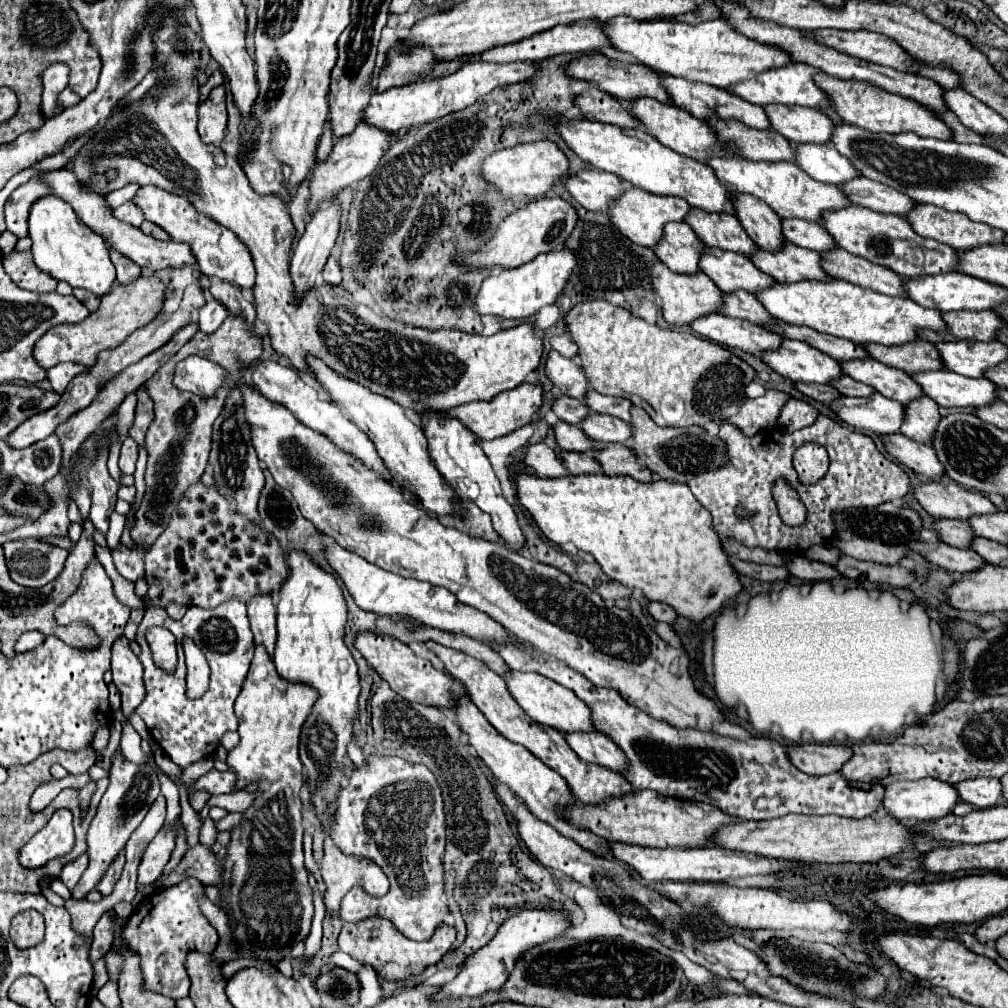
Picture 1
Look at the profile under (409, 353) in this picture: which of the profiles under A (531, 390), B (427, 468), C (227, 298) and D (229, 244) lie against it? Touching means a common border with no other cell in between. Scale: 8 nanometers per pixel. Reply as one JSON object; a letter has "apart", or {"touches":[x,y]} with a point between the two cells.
{"A":{"touches":[487,399]},"B":{"touches":[351,378]},"C":{"touches":[255,311]},"D":{"touches":[214,221]}}

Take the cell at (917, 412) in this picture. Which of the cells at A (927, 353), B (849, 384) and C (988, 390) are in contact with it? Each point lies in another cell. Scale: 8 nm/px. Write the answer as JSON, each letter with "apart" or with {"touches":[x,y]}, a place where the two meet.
{"A":"apart","B":"apart","C":{"touches":[933,400]}}

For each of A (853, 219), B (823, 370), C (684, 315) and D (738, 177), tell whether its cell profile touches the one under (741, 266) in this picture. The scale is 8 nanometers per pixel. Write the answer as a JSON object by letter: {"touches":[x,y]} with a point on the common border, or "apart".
{"A":"apart","B":"apart","C":{"touches":[712,281]},"D":"apart"}

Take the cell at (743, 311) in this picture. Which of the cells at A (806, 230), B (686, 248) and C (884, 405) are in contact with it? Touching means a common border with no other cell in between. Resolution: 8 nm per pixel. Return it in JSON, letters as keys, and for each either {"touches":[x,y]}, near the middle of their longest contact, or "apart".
{"A":"apart","B":"apart","C":"apart"}

